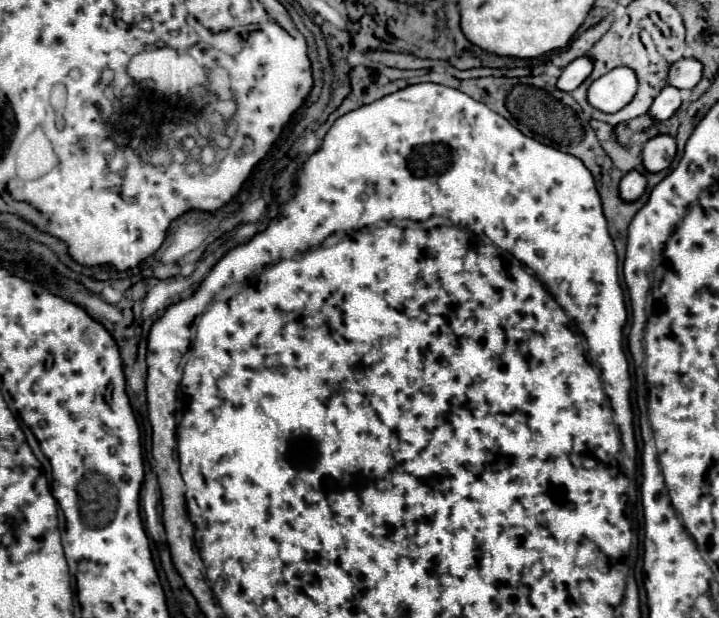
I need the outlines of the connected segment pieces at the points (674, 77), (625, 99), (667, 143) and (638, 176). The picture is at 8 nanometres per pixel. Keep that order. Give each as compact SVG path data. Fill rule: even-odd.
M680 59L670 67L668 83L676 89L692 89L702 79L702 65L696 59Z
M616 67L588 87L588 103L602 113L614 113L630 103L636 89L638 81L634 71L628 67Z
M656 135L654 139L646 141L642 149L642 165L650 173L658 173L666 169L676 155L676 141L670 135Z
M630 171L620 181L620 197L622 201L636 201L646 189L646 177L638 171Z

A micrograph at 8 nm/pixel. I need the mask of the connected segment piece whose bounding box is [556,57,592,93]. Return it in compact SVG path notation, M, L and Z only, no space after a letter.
M588 57L576 59L576 61L572 61L568 67L562 69L562 75L558 77L556 87L558 87L560 91L570 93L570 91L574 91L574 89L590 75L590 71L592 71L592 63L590 63Z

